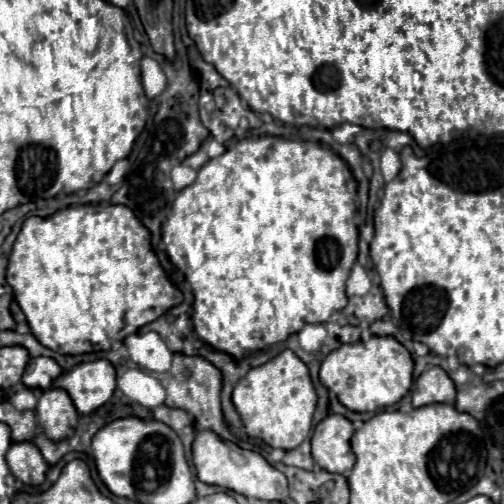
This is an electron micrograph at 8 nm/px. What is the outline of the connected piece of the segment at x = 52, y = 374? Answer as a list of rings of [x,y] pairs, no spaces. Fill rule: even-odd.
[[[32,358],[26,366],[26,372],[22,376],[22,382],[28,388],[38,388],[38,390],[46,390],[52,386],[52,382],[62,374],[62,368],[58,366],[58,362],[54,358]]]

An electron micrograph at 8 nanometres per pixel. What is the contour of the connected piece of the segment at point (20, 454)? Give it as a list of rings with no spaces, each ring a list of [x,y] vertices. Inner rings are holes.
[[[12,442],[6,452],[6,462],[8,462],[12,474],[16,478],[20,478],[24,484],[38,486],[46,478],[48,464],[32,442],[28,442],[28,444]]]

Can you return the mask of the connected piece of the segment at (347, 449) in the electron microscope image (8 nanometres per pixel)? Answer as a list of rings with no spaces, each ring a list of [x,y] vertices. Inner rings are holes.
[[[332,414],[324,418],[312,436],[312,456],[314,460],[328,472],[348,474],[356,456],[352,456],[350,438],[354,432],[354,424],[340,414]]]

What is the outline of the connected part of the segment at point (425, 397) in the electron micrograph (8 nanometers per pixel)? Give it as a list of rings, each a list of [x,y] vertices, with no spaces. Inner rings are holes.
[[[428,366],[412,388],[412,406],[416,408],[432,402],[452,404],[454,400],[456,400],[456,386],[440,366]]]

